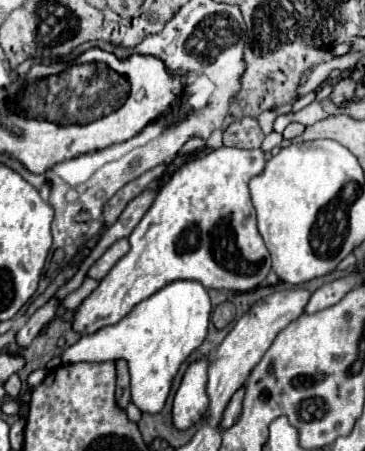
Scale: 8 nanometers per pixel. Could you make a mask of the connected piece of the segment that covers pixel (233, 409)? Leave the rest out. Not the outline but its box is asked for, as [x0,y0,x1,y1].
[219,385,245,429]

